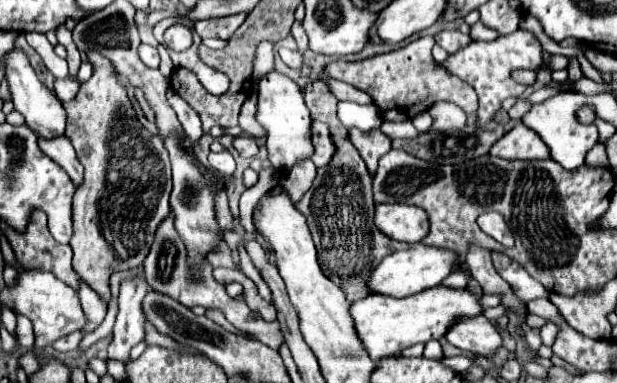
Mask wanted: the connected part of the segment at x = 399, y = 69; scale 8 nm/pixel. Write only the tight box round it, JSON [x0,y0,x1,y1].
[326,37,478,121]

